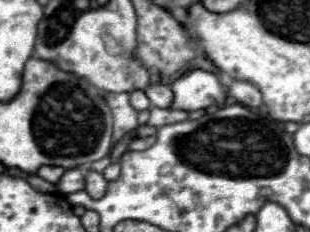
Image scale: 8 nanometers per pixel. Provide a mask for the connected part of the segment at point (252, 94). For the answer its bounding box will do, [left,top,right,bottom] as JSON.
[228,80,262,108]

